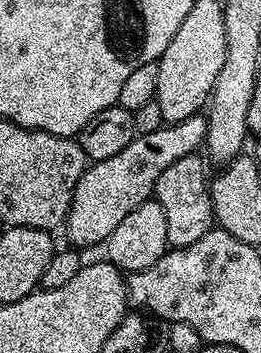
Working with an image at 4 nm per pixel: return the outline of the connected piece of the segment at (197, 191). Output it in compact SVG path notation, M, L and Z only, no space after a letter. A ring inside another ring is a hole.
M198 153L181 156L181 160L173 160L161 176L157 176L154 201L161 204L165 211L165 225L169 232L168 247L188 246L196 240L201 240L205 232L209 232L216 225L213 204L211 203L211 188L209 173L203 167L204 159Z

